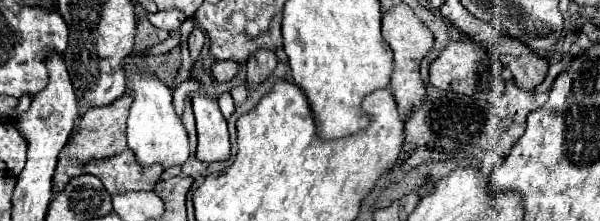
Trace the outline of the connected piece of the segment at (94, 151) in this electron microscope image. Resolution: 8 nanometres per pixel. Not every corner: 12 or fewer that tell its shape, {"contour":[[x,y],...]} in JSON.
{"contour":[[132,96],[80,118],[58,156],[54,190],[84,174],[92,158],[126,148]]}

